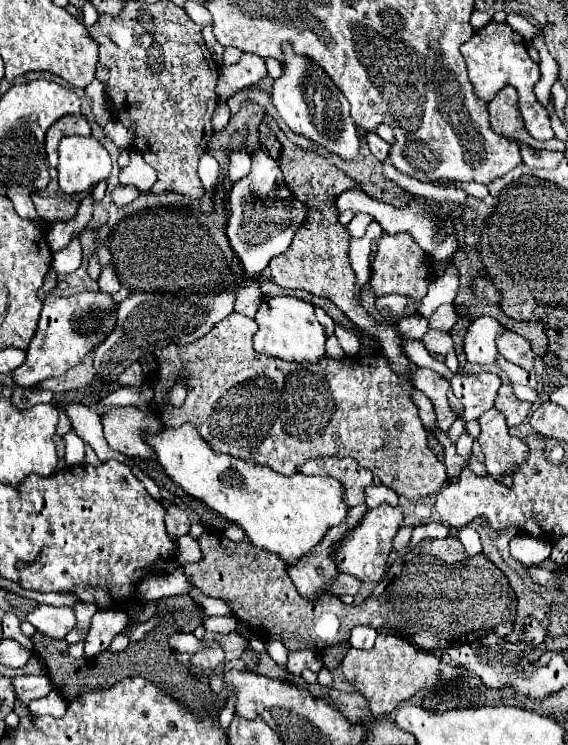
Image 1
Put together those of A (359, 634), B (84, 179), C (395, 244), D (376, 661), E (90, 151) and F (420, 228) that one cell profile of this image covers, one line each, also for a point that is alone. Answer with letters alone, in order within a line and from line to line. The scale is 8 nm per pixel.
A
B E
C
D
F

